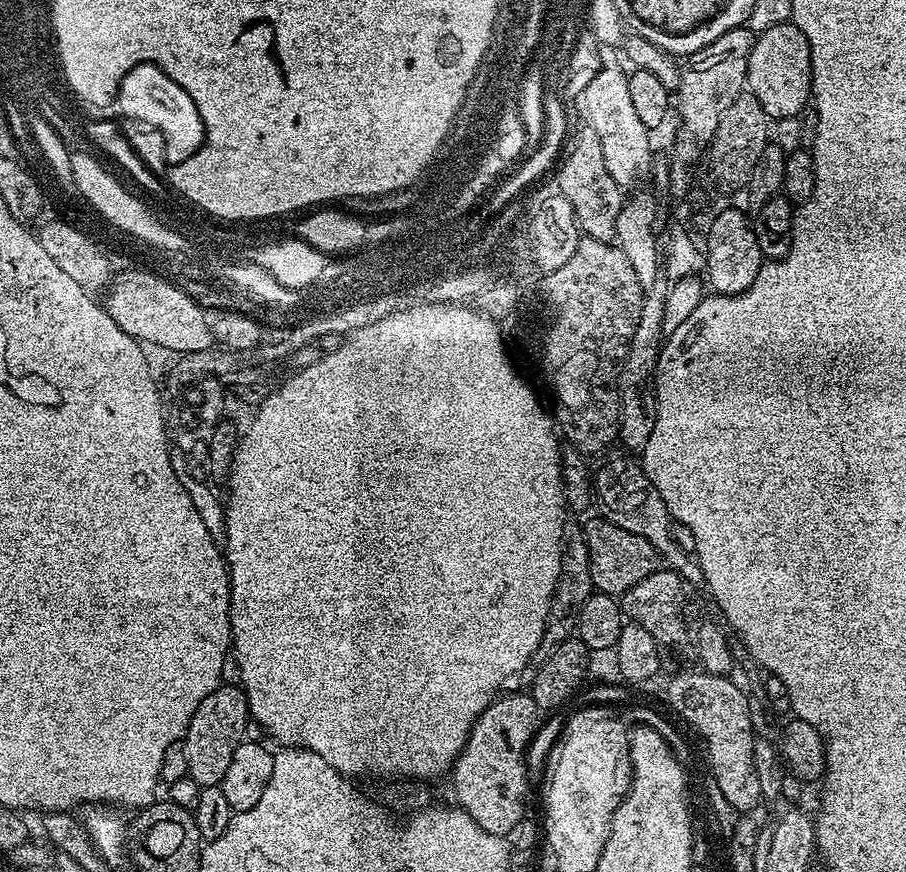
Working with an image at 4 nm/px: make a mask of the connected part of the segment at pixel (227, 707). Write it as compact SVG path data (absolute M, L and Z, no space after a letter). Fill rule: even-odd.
M221 683L219 688L206 694L206 698L198 702L198 710L194 710L188 729L184 731L187 779L193 780L196 786L219 784L226 774L226 766L230 766L230 757L234 755L234 750L245 739L244 727L250 724L248 699L243 688L232 684Z

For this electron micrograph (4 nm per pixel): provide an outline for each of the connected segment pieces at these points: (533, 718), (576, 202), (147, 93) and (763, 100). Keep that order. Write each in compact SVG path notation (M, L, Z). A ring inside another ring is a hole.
M531 695L503 696L493 700L478 722L474 722L466 746L450 769L450 777L457 804L468 804L468 812L472 812L472 817L480 820L484 828L512 834L524 816L524 795L528 792L524 751L540 724L542 710Z
M581 127L576 137L571 137L562 159L559 161L560 187L558 192L570 202L581 233L589 240L601 240L607 244L616 240L618 214L622 210L626 196L610 178L610 170L606 170L606 158L602 158L602 142L598 142L598 134L590 127Z
M152 55L148 64L140 64L140 68L132 68L132 76L128 76L124 84L116 84L116 90L118 92L114 92L110 100L125 121L128 121L128 116L132 116L132 122L152 124L158 134L170 137L169 154L183 158L198 154L207 137L203 112L198 106L194 106L190 94L170 78L169 71L164 68L164 63L159 62L157 56ZM116 100L120 100L120 104L116 104ZM132 100L136 100L136 108L132 108ZM124 104L128 104L128 108L124 108Z
M787 22L771 26L756 36L748 59L746 88L758 98L758 106L762 106L772 122L799 117L809 107L812 95L810 42L796 24Z

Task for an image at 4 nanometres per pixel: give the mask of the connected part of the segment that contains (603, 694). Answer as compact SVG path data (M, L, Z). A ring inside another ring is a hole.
M623 597L619 599L618 603L618 634L616 638L608 644L608 646L592 646L586 642L584 634L579 630L582 628L582 618L578 616L575 622L575 632L569 637L573 643L580 644L580 647L584 649L584 671L580 675L580 680L577 680L576 687L572 688L568 695L564 696L561 701L565 709L577 709L578 707L586 707L588 709L594 709L599 706L612 705L610 702L615 704L615 707L622 707L623 702L626 698L635 700L638 680L632 680L629 677L624 676L623 669L620 668L620 646L624 636L624 632L627 632L628 628L640 628L640 631L648 634L648 639L653 640L653 630L648 628L644 621L637 620L635 616L632 616L631 612L627 610L627 601Z

